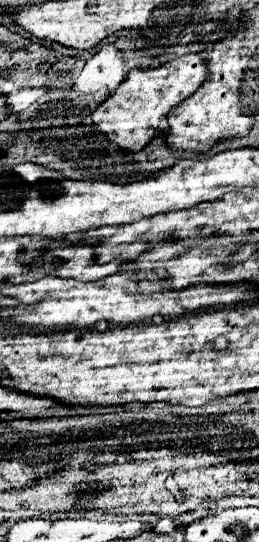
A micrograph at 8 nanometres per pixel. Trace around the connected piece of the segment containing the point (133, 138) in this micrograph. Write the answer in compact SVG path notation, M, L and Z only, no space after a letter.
M199 53L177 57L175 61L161 65L157 69L133 69L129 77L119 85L119 89L105 99L91 115L95 131L103 133L113 145L125 151L141 151L151 139L159 135L161 119L169 115L183 99L193 95L197 87L207 79L207 65Z

